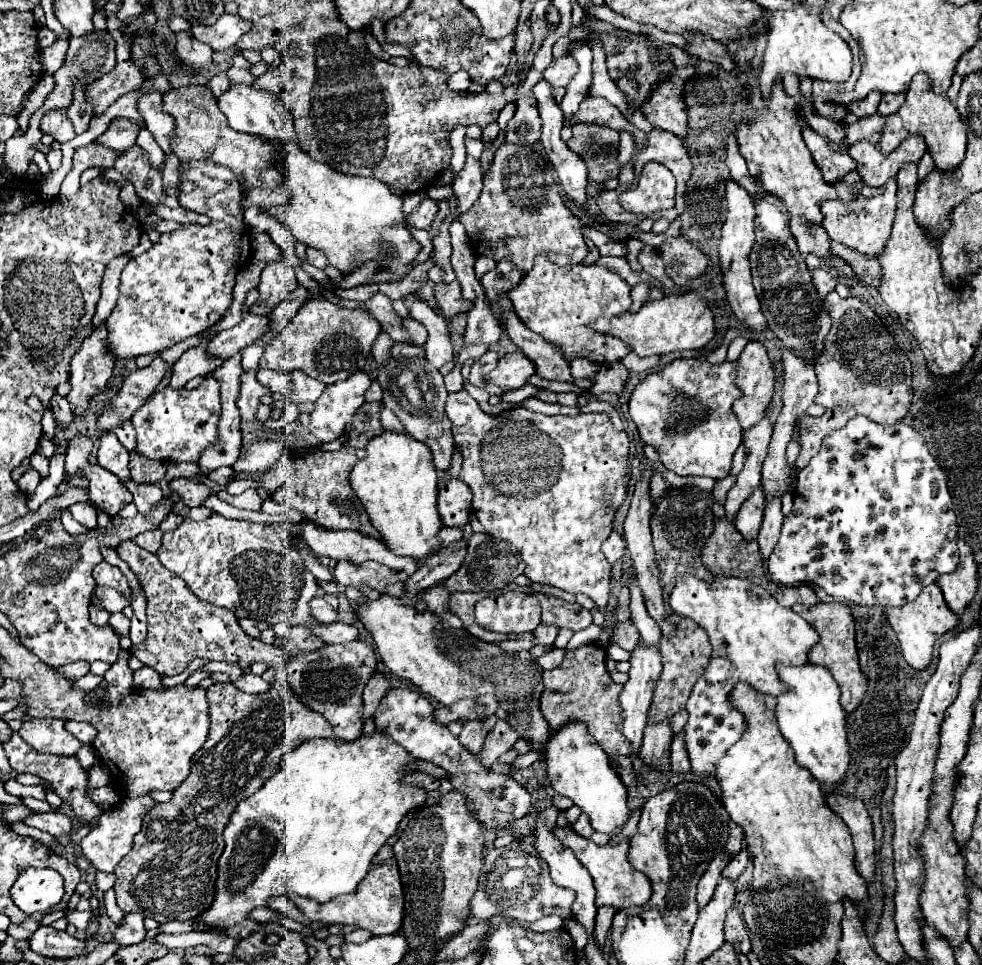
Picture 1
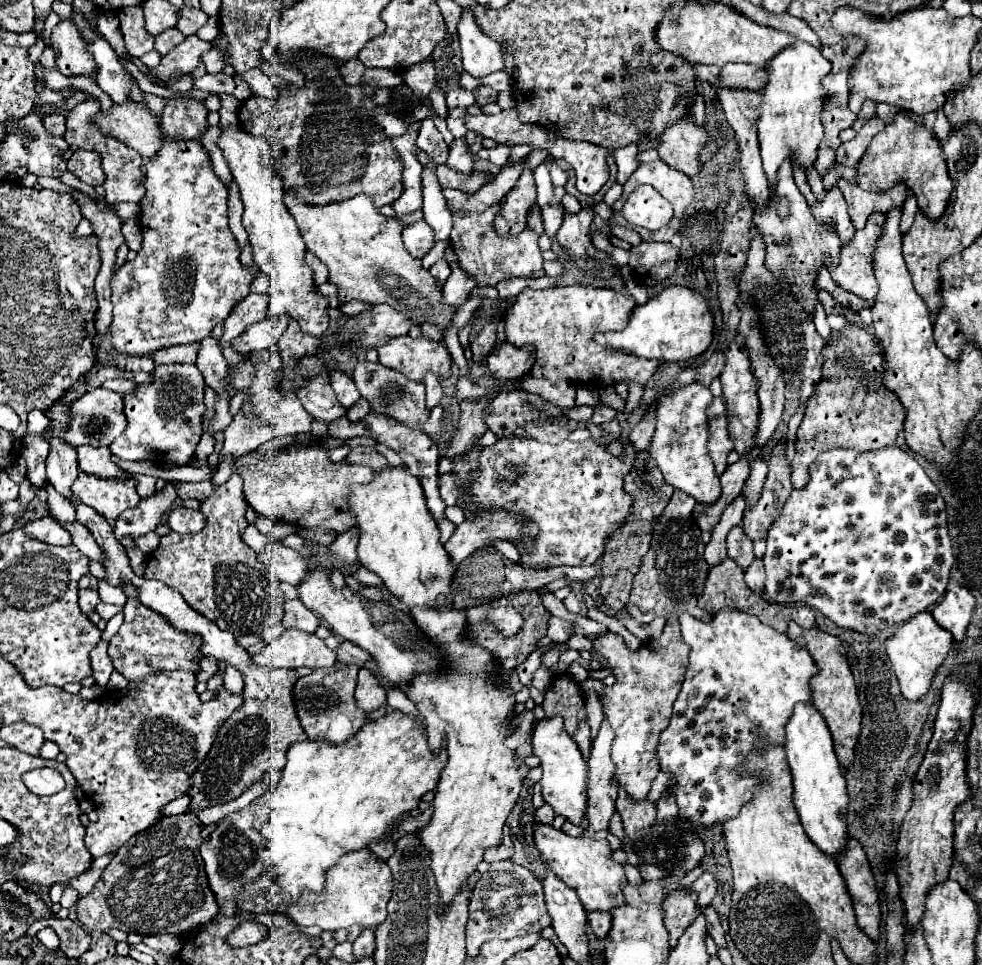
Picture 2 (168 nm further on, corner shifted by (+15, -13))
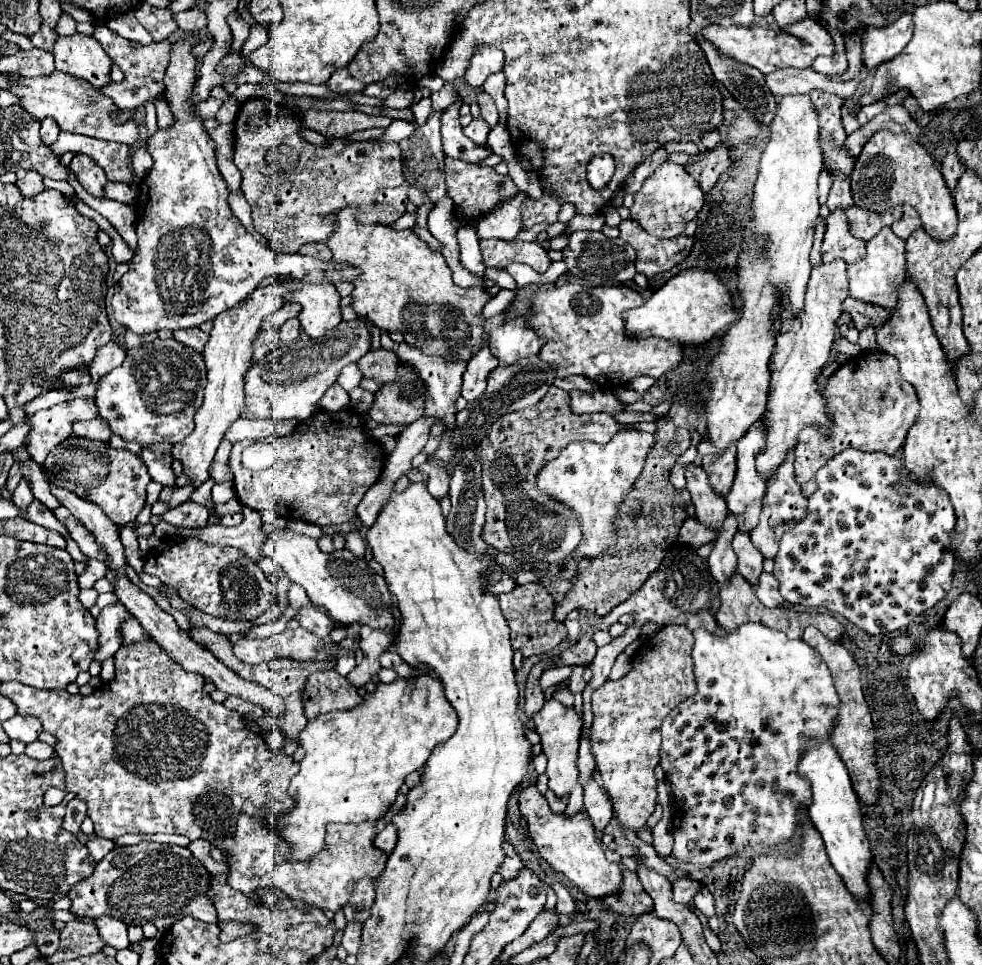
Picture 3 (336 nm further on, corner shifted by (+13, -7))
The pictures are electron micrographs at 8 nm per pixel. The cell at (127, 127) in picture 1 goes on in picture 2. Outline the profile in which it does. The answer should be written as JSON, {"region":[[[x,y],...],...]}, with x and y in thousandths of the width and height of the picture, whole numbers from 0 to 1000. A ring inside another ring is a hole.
{"region":[[[76,156],[74,163],[70,165],[68,173],[80,188],[99,194],[107,188],[107,179],[103,177],[103,163],[99,159],[91,156]]]}

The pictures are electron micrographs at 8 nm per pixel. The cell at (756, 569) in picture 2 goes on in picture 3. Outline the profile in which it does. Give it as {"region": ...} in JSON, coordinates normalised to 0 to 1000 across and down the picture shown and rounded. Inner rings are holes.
{"region":[[[777,592],[773,596],[773,604],[769,606],[769,617],[781,629],[797,627],[797,619],[793,619],[793,606],[791,606],[791,602],[789,602],[789,598],[785,594]]]}

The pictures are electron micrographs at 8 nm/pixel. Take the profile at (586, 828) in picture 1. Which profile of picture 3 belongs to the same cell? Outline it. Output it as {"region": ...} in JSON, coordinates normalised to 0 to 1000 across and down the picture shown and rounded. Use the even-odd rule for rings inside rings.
{"region":[[[602,805],[598,811],[594,811],[595,819],[595,837],[598,845],[602,847],[608,863],[612,863],[616,859],[616,855],[622,851],[624,847],[624,834],[620,830],[618,820],[606,809],[606,805]]]}

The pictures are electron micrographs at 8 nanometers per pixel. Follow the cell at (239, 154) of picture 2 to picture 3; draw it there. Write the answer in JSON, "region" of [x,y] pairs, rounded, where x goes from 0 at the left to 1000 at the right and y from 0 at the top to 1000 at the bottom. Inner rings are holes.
{"region":[[[284,287],[284,291],[290,299],[288,312],[300,312],[307,316],[304,333],[315,349],[327,349],[347,335],[347,306],[341,295],[333,291],[317,293],[300,287]],[[300,295],[304,295],[304,299],[298,299]]]}

